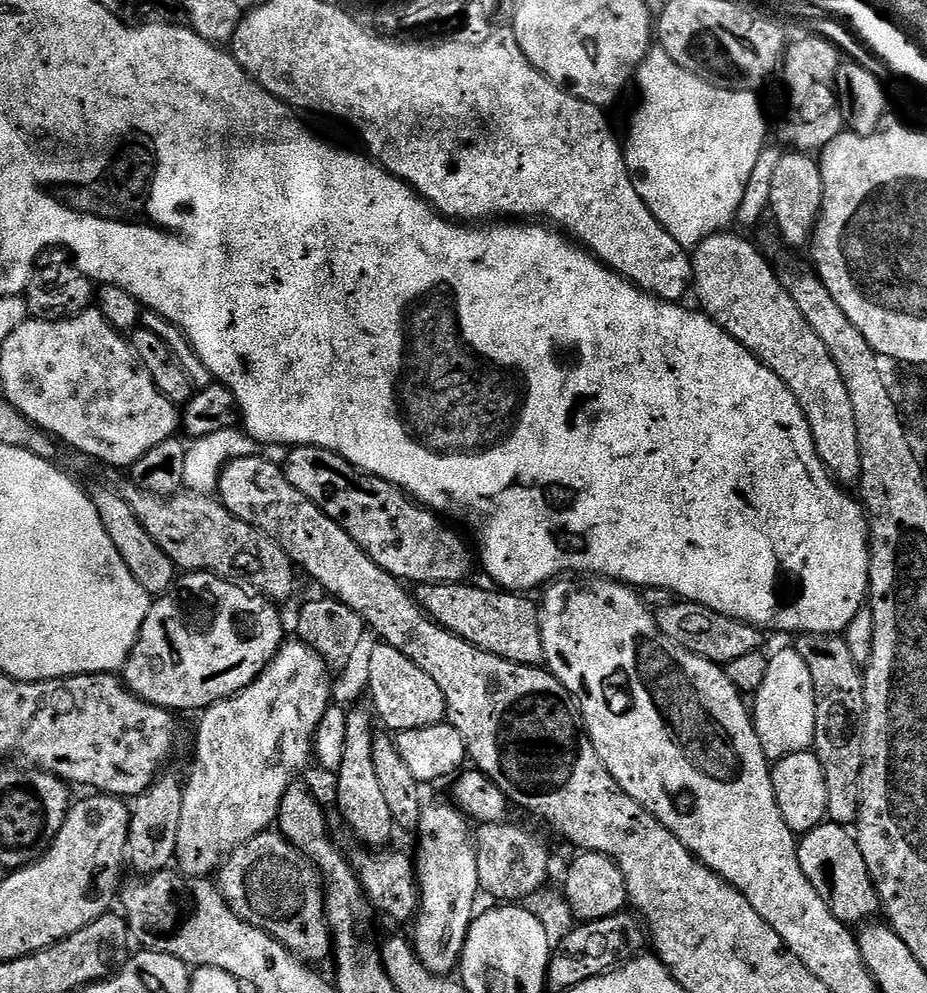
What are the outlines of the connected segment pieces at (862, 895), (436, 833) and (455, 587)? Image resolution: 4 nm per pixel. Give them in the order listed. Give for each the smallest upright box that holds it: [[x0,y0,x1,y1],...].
[[796,822,881,926],[414,803,481,977],[414,582,544,665]]

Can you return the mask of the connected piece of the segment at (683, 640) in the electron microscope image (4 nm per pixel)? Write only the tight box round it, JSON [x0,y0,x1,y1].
[654,602,765,666]

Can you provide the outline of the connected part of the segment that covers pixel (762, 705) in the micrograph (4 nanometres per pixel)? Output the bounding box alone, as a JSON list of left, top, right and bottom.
[751,646,816,762]

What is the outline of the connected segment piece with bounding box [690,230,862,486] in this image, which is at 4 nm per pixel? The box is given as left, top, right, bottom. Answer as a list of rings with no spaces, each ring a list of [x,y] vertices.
[[[732,230],[715,232],[706,238],[691,253],[692,283],[691,291],[696,292],[696,300],[705,316],[709,316],[726,334],[730,334],[750,354],[754,354],[782,382],[802,406],[804,420],[810,426],[810,434],[814,438],[814,450],[818,450],[818,458],[826,466],[829,476],[841,486],[859,485],[862,474],[862,454],[858,454],[858,426],[854,422],[854,405],[850,403],[850,394],[846,394],[846,382],[842,382],[842,374],[838,374],[838,366],[834,366],[834,358],[830,358],[830,350],[822,343],[822,338],[810,330],[810,322],[802,318],[802,310],[794,306],[794,298],[790,298],[784,281],[768,265],[759,250],[744,236],[735,236]]]

